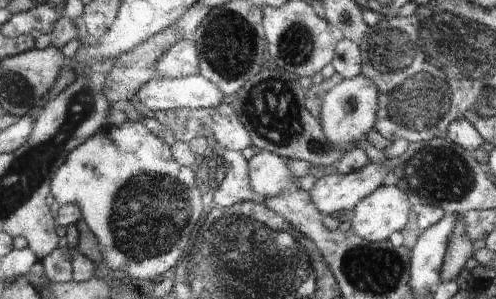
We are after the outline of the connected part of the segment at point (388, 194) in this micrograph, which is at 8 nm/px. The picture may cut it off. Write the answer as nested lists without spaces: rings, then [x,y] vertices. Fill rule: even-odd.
[[[385,183],[353,209],[351,229],[361,238],[387,240],[409,220],[409,196],[395,184]]]

